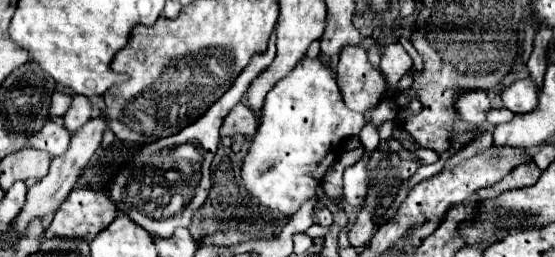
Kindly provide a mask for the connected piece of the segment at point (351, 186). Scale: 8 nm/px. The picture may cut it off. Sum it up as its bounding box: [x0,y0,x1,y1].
[343,147,370,207]

